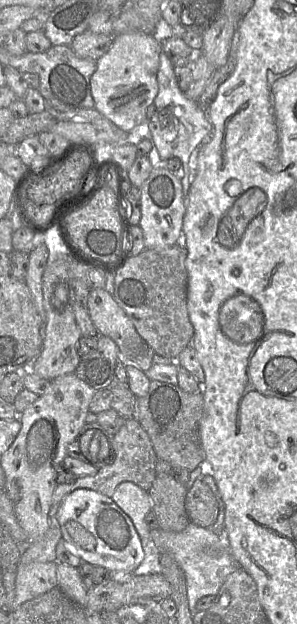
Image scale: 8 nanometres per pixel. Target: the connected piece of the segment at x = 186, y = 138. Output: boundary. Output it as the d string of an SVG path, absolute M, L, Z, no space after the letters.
M162 51L159 56L157 81L158 93L153 101L156 113L150 120L146 121L143 132L152 140L161 159L167 161L169 158L177 157L181 160L184 169L181 182L186 209L190 189L189 158L194 148L212 133L213 125L208 119L208 108L204 108L197 101L189 99L180 90L174 74L174 65Z

